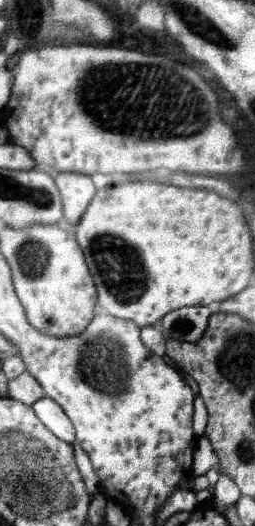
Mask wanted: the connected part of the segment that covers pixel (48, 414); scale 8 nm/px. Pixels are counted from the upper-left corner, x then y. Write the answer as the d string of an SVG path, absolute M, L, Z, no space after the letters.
M45 396L35 401L32 408L41 423L44 423L55 437L70 444L76 441L74 425L56 401Z

